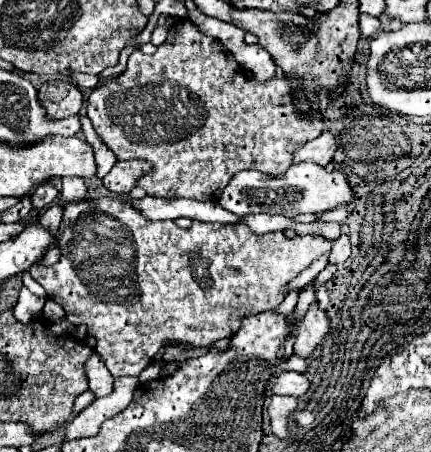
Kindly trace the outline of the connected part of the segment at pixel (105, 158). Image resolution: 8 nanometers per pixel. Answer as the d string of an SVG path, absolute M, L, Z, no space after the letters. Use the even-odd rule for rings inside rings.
M80 115L80 123L82 123L82 131L86 135L86 141L94 147L94 153L96 153L96 171L98 171L98 179L104 179L110 169L114 167L114 163L118 161L114 157L114 153L98 139L94 127L92 127L92 121L86 117L86 115Z

